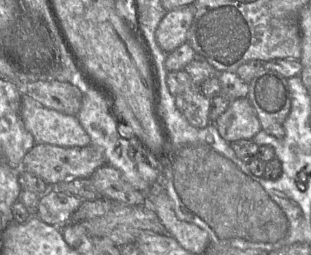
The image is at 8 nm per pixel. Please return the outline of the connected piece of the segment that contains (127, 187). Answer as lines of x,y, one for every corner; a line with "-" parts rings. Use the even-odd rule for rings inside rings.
111,165
101,166
89,178
102,198
128,206
147,205
145,194
132,187

